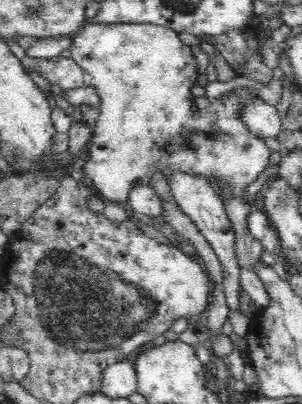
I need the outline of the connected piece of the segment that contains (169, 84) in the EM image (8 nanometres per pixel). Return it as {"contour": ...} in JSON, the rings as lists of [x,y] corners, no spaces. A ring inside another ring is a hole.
{"contour":[[[152,23],[88,24],[73,39],[71,57],[90,75],[100,97],[100,113],[93,127],[90,152],[87,160],[79,163],[78,174],[102,193],[106,204],[128,203],[131,189],[137,183],[152,188],[152,176],[156,173],[162,173],[169,183],[174,174],[186,172],[204,176],[226,205],[228,198],[245,199],[246,188],[268,165],[270,149],[264,140],[252,136],[242,121],[244,107],[259,98],[260,89],[238,87],[210,100],[206,109],[197,109],[191,93],[197,83],[196,58],[178,34],[165,25]]]}

